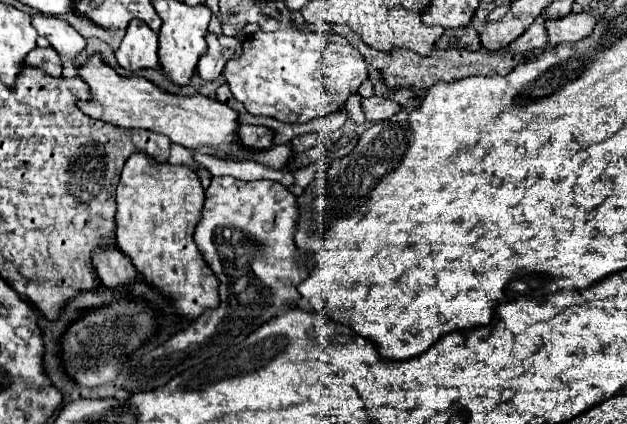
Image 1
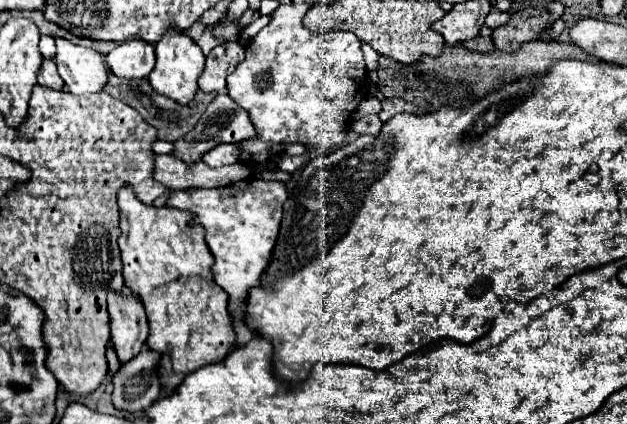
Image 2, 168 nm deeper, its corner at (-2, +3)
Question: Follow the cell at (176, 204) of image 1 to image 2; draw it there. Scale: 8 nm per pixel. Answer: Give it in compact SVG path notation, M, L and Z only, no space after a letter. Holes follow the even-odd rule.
M126 185L118 191L118 207L120 207L120 259L122 259L122 273L124 283L136 291L138 297L144 301L150 335L148 345L152 351L164 353L164 387L166 391L180 385L180 381L192 373L194 369L222 361L228 353L230 345L234 343L234 329L232 319L228 317L228 295L214 283L212 279L212 263L214 257L204 241L204 227L190 225L194 215L174 207L154 207L142 203L134 189Z

